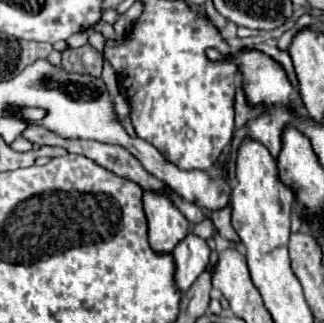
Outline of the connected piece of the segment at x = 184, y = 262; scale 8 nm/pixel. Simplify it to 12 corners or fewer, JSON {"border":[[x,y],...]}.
{"border":[[188,236],[176,244],[176,286],[186,292],[210,260],[206,240]]}

